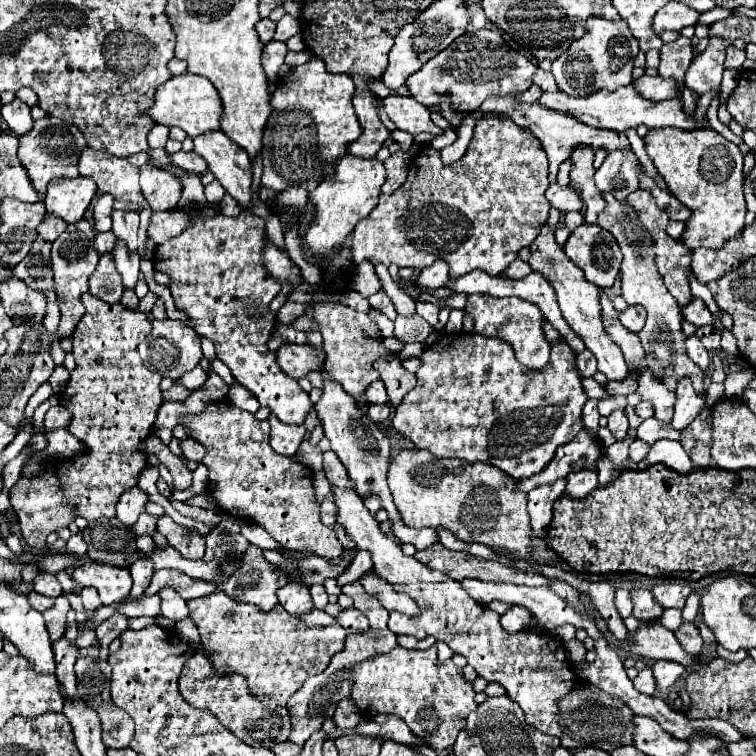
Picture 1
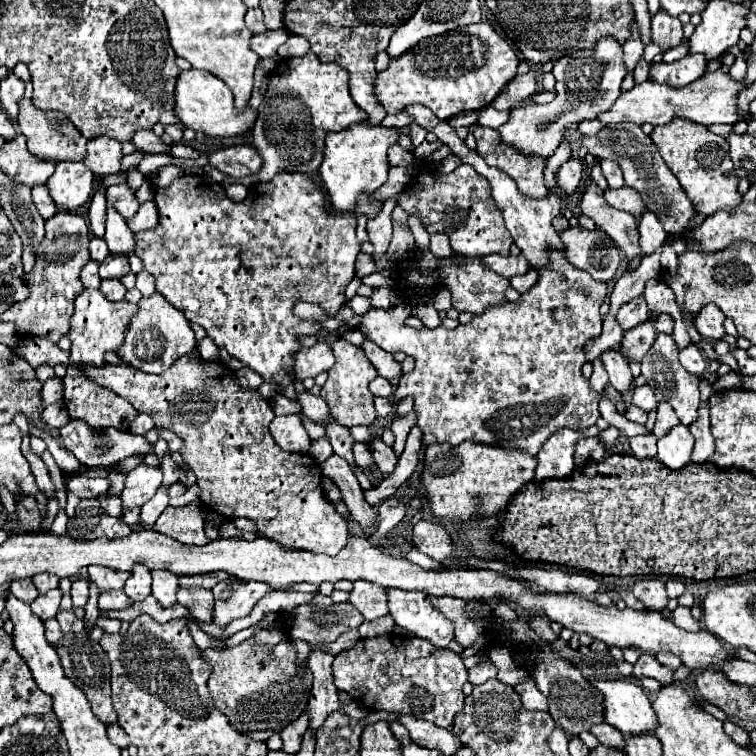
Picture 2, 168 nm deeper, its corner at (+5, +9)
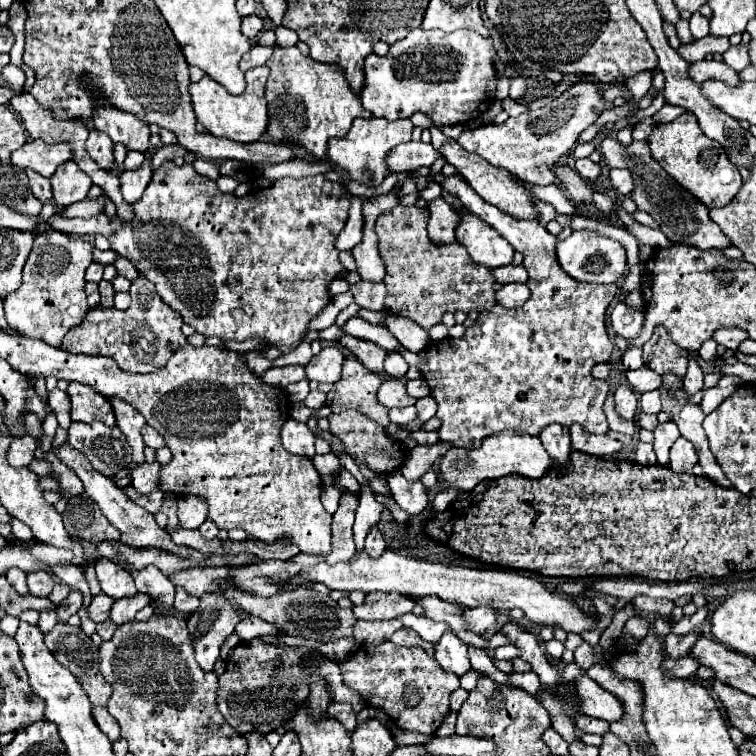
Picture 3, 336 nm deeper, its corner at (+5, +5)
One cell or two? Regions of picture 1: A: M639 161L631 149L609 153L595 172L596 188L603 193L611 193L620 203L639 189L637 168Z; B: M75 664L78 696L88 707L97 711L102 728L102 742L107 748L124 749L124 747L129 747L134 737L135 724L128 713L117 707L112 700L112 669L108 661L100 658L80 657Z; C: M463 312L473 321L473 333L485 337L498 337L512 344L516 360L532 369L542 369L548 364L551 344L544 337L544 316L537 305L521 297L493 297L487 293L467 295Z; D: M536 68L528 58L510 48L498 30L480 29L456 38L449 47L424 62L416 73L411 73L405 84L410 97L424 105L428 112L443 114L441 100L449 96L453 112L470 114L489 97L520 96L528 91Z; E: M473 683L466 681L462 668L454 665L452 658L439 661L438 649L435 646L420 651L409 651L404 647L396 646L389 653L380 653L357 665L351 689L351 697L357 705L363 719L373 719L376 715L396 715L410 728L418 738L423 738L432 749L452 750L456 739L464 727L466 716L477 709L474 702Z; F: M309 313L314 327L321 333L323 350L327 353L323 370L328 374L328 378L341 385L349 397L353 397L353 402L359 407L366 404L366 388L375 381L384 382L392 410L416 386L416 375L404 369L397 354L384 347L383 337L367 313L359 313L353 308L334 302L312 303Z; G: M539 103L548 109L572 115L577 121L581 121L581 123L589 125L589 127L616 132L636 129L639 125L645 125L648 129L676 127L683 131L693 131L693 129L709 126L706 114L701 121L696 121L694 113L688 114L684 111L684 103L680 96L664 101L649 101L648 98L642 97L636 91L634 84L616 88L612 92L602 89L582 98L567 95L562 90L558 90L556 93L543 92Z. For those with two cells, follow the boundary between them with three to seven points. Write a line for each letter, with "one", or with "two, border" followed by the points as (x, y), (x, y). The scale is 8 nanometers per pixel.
A: one
B: one
C: one
D: one
E: one
F: two, border (391, 353), (381, 356), (372, 364), (380, 379)
G: one

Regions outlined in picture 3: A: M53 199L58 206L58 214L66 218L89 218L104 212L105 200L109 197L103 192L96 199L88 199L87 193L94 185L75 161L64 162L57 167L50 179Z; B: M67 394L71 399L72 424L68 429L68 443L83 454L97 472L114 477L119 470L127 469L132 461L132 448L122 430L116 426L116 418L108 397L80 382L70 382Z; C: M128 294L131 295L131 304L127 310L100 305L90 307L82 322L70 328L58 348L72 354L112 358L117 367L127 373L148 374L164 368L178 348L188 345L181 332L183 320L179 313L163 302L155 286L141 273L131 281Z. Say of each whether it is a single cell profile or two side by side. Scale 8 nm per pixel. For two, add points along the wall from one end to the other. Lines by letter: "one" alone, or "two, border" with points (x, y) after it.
A: two, border (87, 198), (72, 203), (58, 208)
B: two, border (72, 422), (98, 420), (107, 425), (115, 426)
C: one

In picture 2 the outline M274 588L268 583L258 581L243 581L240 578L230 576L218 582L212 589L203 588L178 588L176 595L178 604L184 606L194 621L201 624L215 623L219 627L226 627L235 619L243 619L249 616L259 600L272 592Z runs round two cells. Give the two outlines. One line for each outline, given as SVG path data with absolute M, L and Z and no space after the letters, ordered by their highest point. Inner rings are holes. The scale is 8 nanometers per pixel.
M234 576L218 582L212 588L215 597L214 623L226 627L235 619L249 616L259 600L272 590L274 588L268 583L243 581Z
M178 588L178 604L184 606L194 621L201 624L214 623L215 597L212 589Z

